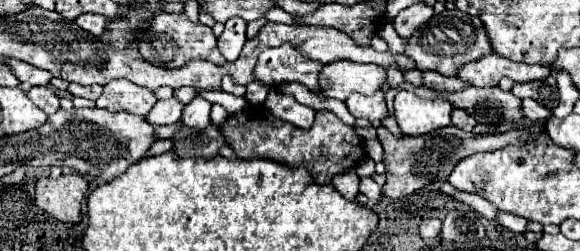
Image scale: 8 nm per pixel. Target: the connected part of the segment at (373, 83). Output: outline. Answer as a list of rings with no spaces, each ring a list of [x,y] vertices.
[[[339,60],[327,64],[321,70],[321,92],[327,98],[347,100],[349,94],[359,92],[371,96],[373,92],[381,90],[387,82],[387,70],[375,64],[357,64],[351,60]]]

